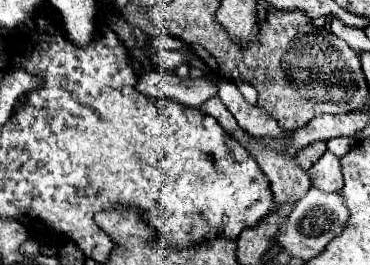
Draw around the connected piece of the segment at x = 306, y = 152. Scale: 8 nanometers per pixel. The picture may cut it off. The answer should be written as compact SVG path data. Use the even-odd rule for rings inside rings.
M312 142L312 146L306 146L304 150L298 152L296 160L298 160L298 164L300 164L304 170L310 170L312 164L314 164L318 158L322 158L324 152L326 152L326 142Z

